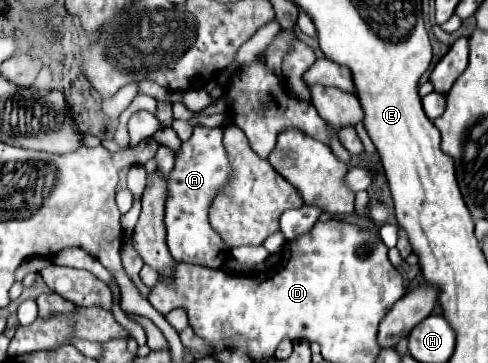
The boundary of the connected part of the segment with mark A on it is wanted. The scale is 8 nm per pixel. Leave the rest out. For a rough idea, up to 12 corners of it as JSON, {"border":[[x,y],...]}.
{"border":[[197,127],[165,203],[175,261],[223,267],[207,211],[227,181],[223,129]]}

